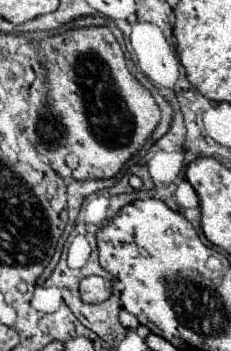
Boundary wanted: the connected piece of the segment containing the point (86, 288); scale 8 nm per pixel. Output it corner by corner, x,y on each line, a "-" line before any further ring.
87,276
81,280
79,292
81,292
81,300
85,304
99,304
105,302
111,296
111,282
107,278
101,276

